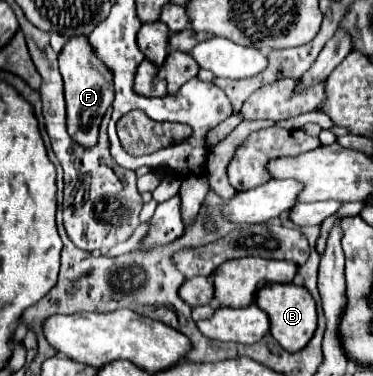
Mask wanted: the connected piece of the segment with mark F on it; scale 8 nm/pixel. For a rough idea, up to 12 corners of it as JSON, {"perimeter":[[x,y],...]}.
{"perimeter":[[69,37],[59,53],[67,131],[83,147],[97,141],[113,103],[113,77]]}

